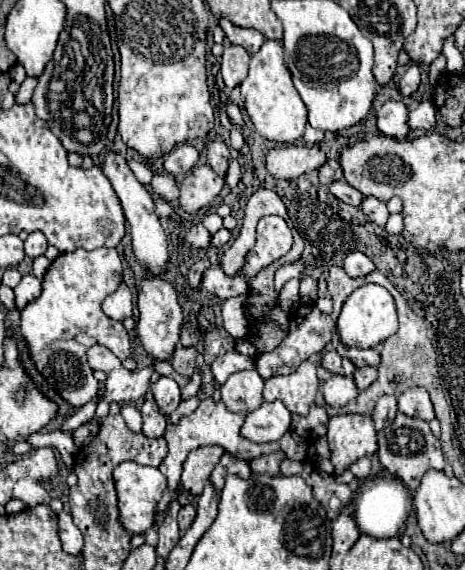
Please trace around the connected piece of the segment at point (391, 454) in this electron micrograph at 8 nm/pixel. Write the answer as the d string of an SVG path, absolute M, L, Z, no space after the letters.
M397 413L395 421L385 427L383 431L377 433L379 439L379 461L381 465L397 479L401 479L409 489L417 489L421 483L421 477L429 471L429 469L437 469L443 471L445 469L445 459L443 459L443 451L441 451L441 443L439 439L431 433L429 425L421 419L413 419L407 417L403 413Z

